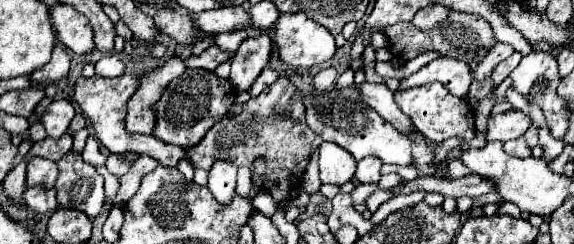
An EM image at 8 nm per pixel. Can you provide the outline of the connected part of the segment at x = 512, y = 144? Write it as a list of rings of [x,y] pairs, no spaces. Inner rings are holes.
[[[524,137],[520,139],[514,139],[514,141],[506,141],[504,143],[504,151],[514,155],[514,157],[530,157],[532,155],[532,149],[526,145]]]

